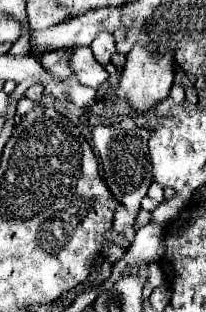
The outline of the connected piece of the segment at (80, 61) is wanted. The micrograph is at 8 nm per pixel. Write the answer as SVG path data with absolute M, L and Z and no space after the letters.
M81 46L77 50L73 50L71 56L71 68L77 74L79 82L83 86L91 86L91 88L99 88L105 80L107 80L107 70L95 60L93 52L89 46Z

